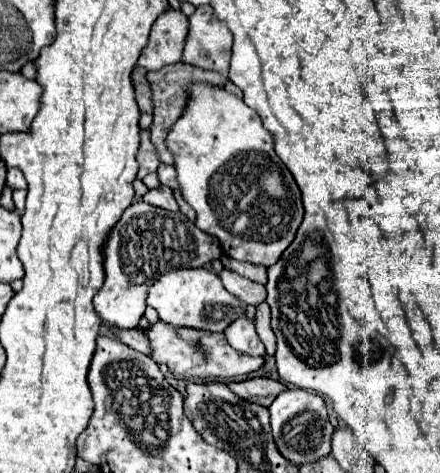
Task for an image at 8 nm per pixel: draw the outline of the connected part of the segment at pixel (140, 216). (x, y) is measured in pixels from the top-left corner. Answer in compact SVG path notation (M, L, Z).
M134 201L108 233L102 245L102 253L106 281L94 295L94 309L102 317L104 325L136 329L146 309L144 301L148 297L148 287L154 285L160 275L172 271L174 267L202 267L214 257L220 257L222 249L214 237L204 235L180 211L174 213L144 201Z

